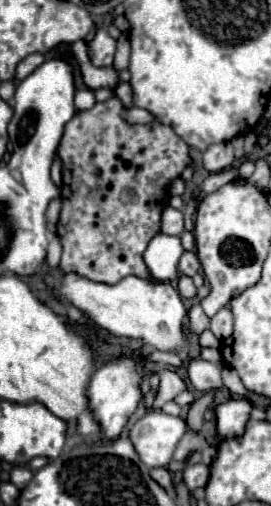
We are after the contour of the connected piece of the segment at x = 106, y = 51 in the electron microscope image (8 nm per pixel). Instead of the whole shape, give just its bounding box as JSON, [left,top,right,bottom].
[89,28,115,66]

